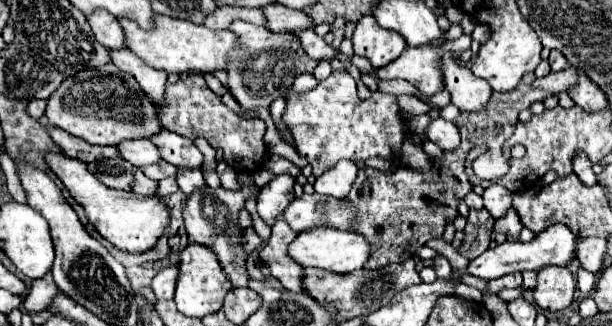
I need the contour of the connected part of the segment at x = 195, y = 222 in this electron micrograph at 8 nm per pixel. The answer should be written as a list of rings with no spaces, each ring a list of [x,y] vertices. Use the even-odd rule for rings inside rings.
[[[204,186],[200,190],[194,190],[184,200],[184,226],[188,232],[190,242],[204,242],[216,256],[220,258],[220,264],[224,266],[224,272],[234,282],[234,286],[246,286],[248,284],[248,272],[246,272],[246,252],[242,248],[242,228],[238,226],[238,212],[244,208],[246,194],[244,192],[232,192],[226,188],[210,188]]]

